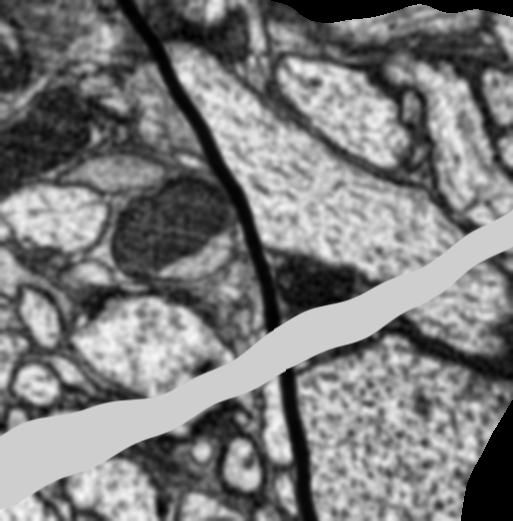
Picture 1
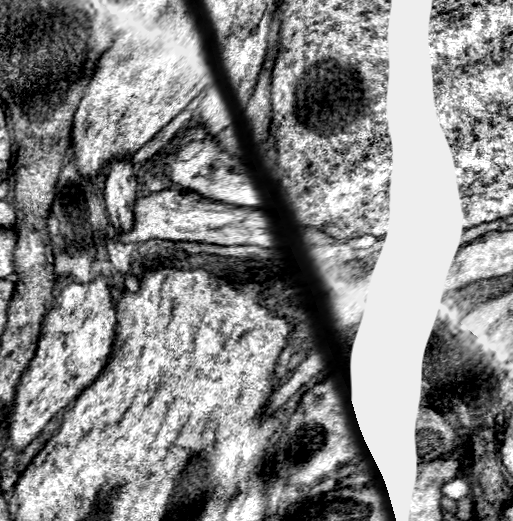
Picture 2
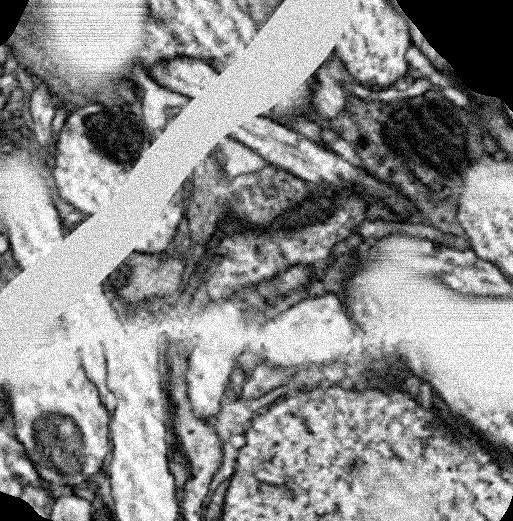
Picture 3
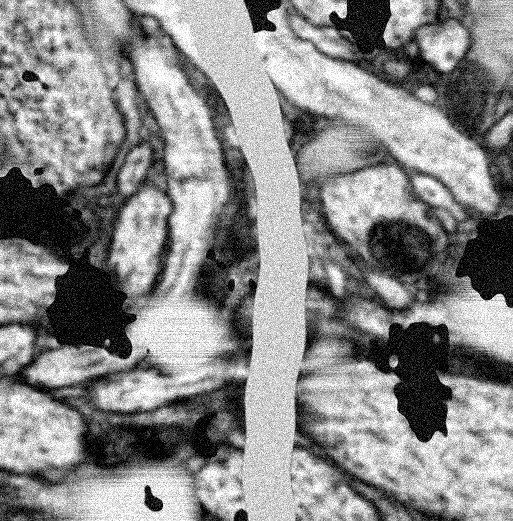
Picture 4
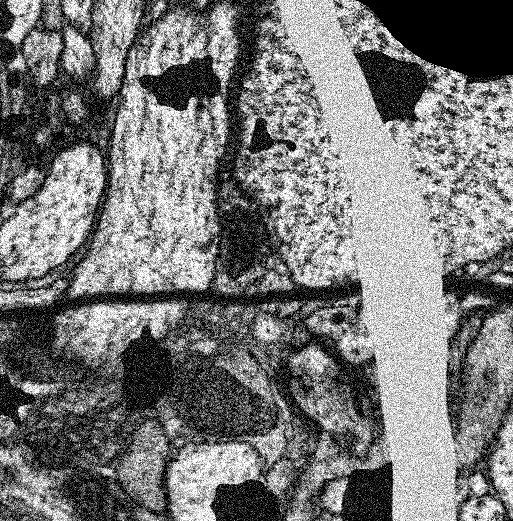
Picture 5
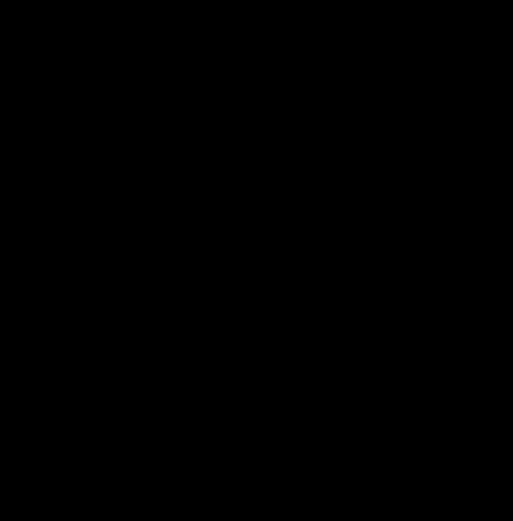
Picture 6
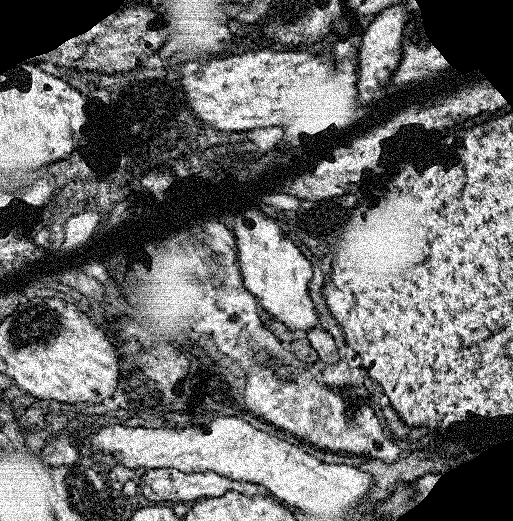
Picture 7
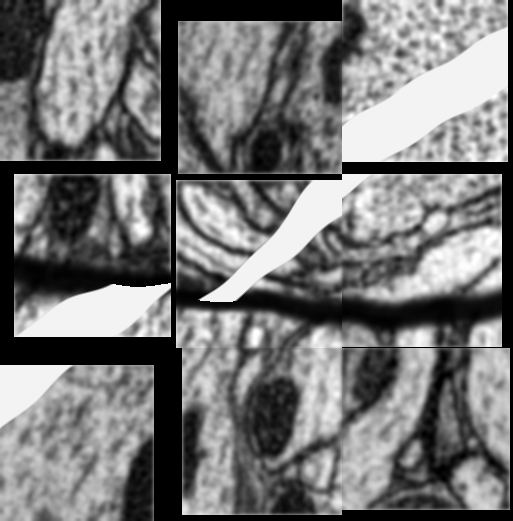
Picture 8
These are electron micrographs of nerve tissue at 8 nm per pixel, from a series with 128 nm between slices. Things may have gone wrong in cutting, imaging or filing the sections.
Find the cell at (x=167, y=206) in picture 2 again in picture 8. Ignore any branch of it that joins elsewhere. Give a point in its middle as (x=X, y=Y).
(x=226, y=223)

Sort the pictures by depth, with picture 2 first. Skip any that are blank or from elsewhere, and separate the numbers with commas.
2, 8, 4, 3, 7, 5, 1

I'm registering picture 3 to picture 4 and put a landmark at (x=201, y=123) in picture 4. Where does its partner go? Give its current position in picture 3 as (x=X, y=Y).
(x=199, y=354)

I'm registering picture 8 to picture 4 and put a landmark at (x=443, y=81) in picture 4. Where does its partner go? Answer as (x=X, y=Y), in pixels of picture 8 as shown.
(x=430, y=478)

